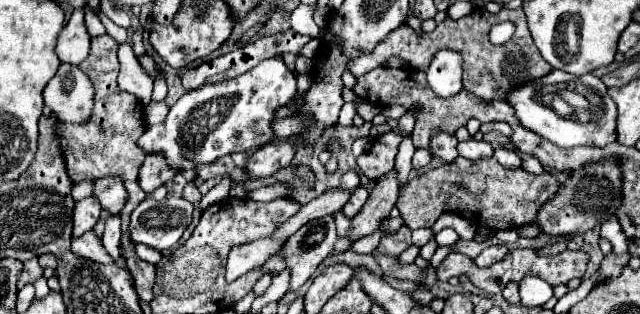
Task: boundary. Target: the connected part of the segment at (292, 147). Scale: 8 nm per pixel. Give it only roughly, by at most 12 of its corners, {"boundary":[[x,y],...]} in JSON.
{"boundary":[[290,141],[264,145],[252,153],[252,179],[288,167],[298,149]]}

